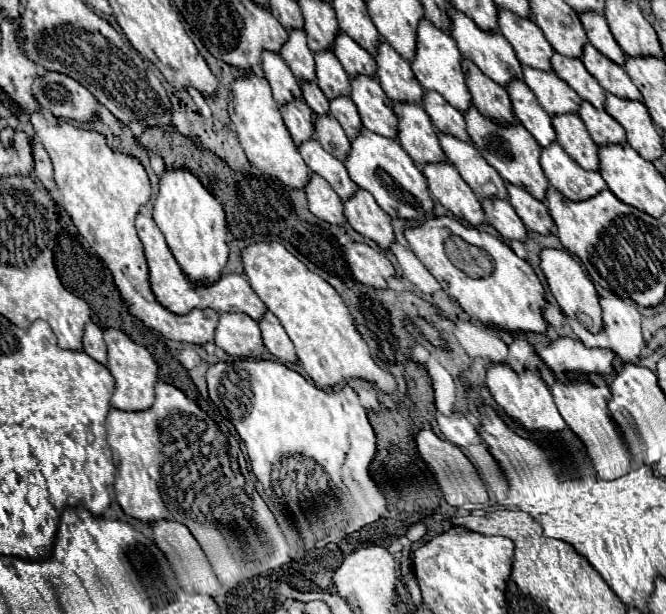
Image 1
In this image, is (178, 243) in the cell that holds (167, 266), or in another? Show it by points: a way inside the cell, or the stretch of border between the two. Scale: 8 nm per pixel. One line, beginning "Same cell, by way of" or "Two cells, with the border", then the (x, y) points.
Two cells, with the border (150, 212), (157, 227), (165, 236), (173, 257), (175, 257), (187, 277), (200, 284), (209, 284), (217, 281), (222, 272), (224, 272)

